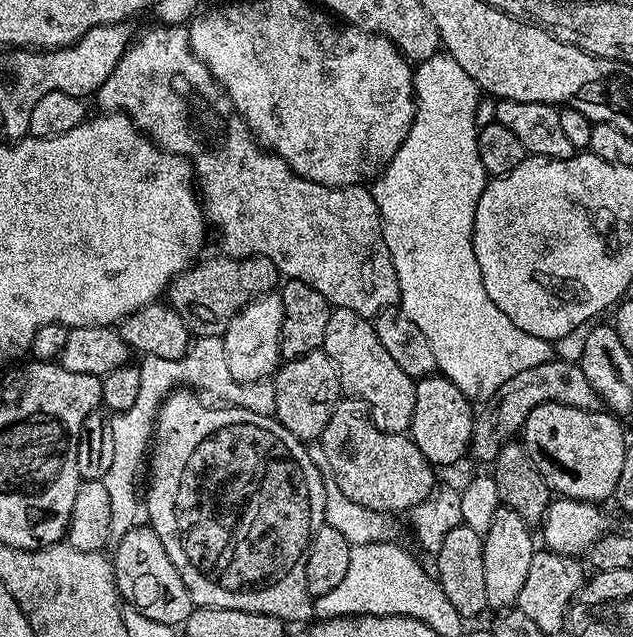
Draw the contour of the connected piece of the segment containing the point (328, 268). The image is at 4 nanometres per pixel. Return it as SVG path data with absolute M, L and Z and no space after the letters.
M155 24L152 30L147 30L143 35L136 37L127 51L117 60L117 68L109 72L109 80L101 84L101 88L95 91L94 101L99 101L100 111L103 112L125 112L127 117L159 147L160 150L168 154L177 154L181 158L186 158L191 164L194 181L197 183L198 193L201 195L201 205L205 211L205 217L215 230L219 233L219 246L224 255L229 258L268 258L273 260L273 264L279 269L280 275L284 279L296 278L309 288L317 288L321 296L331 303L335 308L349 308L357 312L362 318L374 319L375 315L382 310L390 310L400 305L399 290L397 282L397 273L393 268L393 260L390 259L389 248L385 244L383 235L383 225L379 209L375 203L370 189L366 185L357 186L322 186L316 182L310 182L308 178L301 178L298 174L291 171L291 165L284 158L278 158L274 152L268 152L257 141L254 134L251 133L245 119L235 110L233 100L227 95L226 89L209 72L207 65L200 60L193 52L191 47L191 36L186 25L169 26L166 24Z

